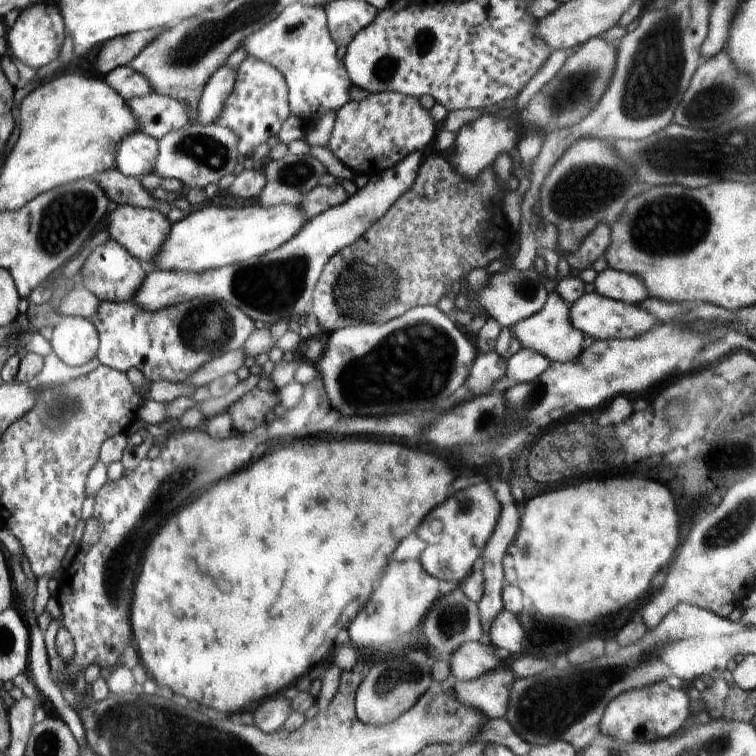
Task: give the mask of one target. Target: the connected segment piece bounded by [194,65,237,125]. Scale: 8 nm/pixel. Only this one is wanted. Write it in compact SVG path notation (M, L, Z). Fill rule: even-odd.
M224 65L212 74L201 93L194 123L210 125L217 122L228 96L233 92L236 74L235 69Z

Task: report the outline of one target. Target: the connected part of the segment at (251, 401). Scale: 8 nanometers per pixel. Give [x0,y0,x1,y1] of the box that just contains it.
[229,388,278,433]

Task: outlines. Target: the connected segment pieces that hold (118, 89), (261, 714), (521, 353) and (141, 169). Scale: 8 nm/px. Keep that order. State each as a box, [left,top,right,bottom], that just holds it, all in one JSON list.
[[104,65,153,101],[252,695,292,734],[505,347,551,383],[116,131,158,179]]

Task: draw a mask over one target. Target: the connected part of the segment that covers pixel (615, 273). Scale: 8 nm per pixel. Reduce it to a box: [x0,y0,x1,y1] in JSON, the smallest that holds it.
[594,268,648,304]

